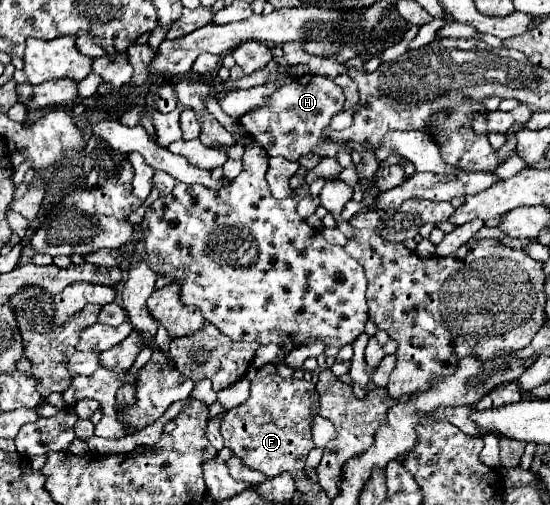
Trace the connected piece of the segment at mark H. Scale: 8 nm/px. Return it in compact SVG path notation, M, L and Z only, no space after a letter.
M302 76L294 84L278 88L264 106L244 114L240 118L242 128L252 140L262 144L270 156L282 156L286 160L300 160L306 154L336 156L338 142L322 138L322 130L344 108L344 94L330 76Z

